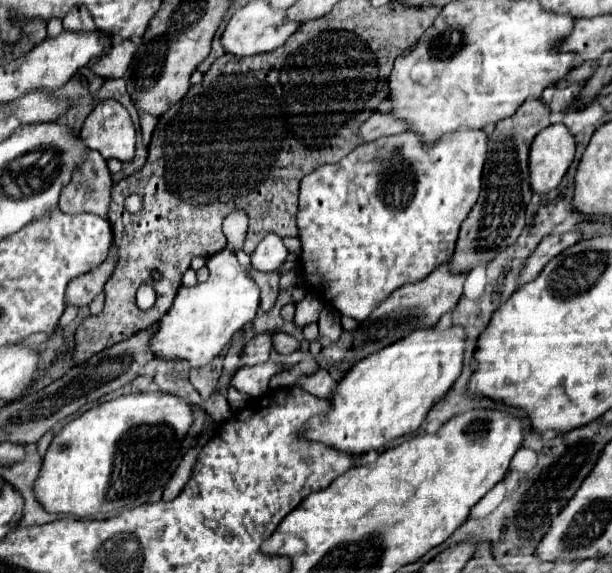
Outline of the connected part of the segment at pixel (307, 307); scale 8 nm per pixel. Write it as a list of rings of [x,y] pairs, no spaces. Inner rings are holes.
[[[307,294],[301,302],[297,302],[297,312],[295,312],[295,324],[297,326],[305,326],[305,324],[311,324],[311,322],[317,322],[319,318],[319,312],[323,310],[323,302],[313,296],[313,294]]]

